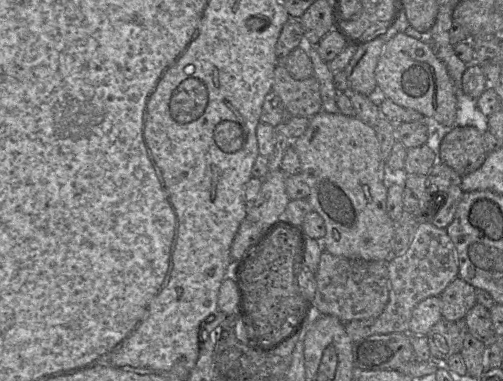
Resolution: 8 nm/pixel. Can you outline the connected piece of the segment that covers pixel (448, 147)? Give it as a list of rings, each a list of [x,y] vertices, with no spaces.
[[[453,126],[441,140],[437,161],[445,163],[463,177],[477,170],[483,164],[486,155],[483,132],[473,126]]]

